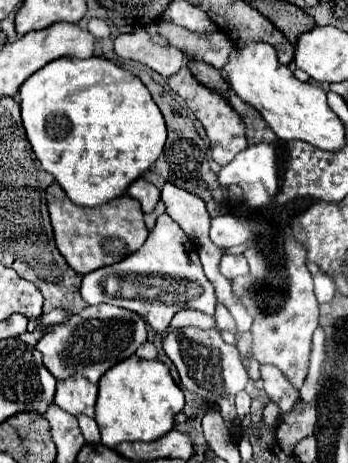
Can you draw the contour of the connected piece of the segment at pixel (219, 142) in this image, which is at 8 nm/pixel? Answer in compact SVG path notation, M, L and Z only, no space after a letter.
M180 68L176 74L172 74L168 78L168 86L188 104L188 108L194 112L196 120L204 126L208 138L210 138L210 148L212 148L212 158L224 166L228 162L234 160L234 156L238 152L242 152L246 146L248 146L248 140L246 140L246 124L242 120L242 116L228 104L226 98L222 98L218 92L206 88L204 84L200 84L190 68Z

